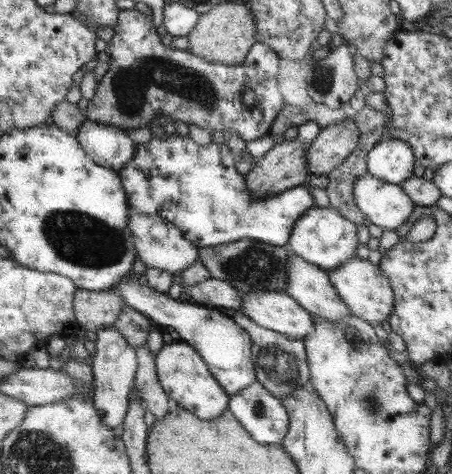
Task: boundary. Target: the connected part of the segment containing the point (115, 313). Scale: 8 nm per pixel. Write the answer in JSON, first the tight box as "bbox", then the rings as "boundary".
{"bbox":[75,288,126,333],"boundary":[[[78,288],[75,293],[75,314],[85,331],[97,333],[114,327],[126,307],[124,298],[116,291]]]}

